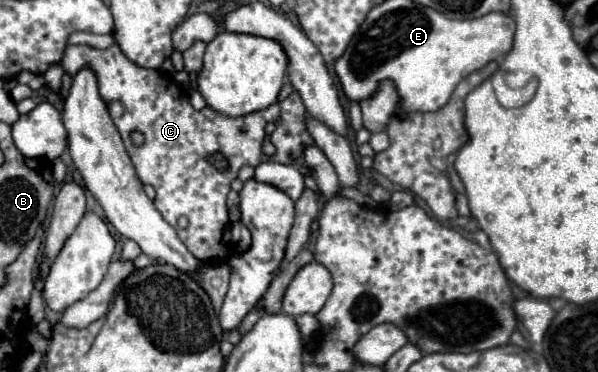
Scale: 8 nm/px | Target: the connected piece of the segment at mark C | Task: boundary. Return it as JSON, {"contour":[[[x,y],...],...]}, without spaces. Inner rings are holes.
{"contour":[[[68,45],[62,57],[62,65],[70,75],[80,71],[84,65],[90,65],[96,71],[100,95],[108,103],[110,117],[124,139],[126,151],[136,167],[140,181],[156,189],[156,209],[174,229],[180,215],[186,215],[190,219],[188,227],[178,231],[178,237],[196,259],[206,263],[224,263],[232,255],[226,195],[230,191],[230,183],[238,177],[240,167],[256,167],[264,163],[264,137],[270,137],[270,141],[276,145],[278,151],[272,161],[278,163],[294,163],[308,145],[314,145],[312,135],[306,127],[308,113],[300,99],[300,93],[296,91],[292,91],[288,99],[274,103],[268,109],[244,117],[228,117],[210,107],[194,111],[188,97],[172,79],[160,71],[134,65],[122,57],[118,45],[112,45],[104,51],[88,45]],[[270,121],[278,121],[278,127],[268,135],[266,125]],[[134,131],[140,131],[144,135],[142,145],[132,143],[130,135]],[[216,151],[224,153],[230,161],[230,169],[226,173],[216,171],[206,161],[206,155]]]}

